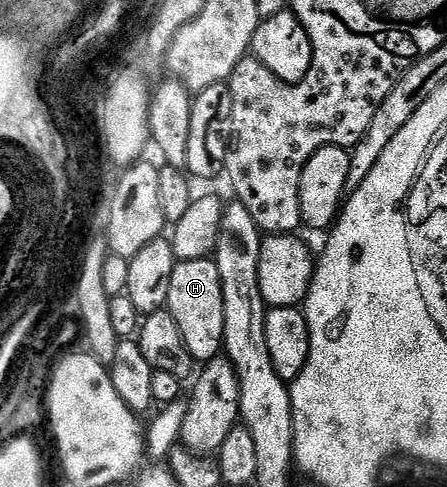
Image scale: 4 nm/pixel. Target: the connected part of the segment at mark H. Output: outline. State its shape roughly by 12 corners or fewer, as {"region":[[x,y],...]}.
{"region":[[213,257],[175,266],[165,309],[195,363],[223,353]]}

